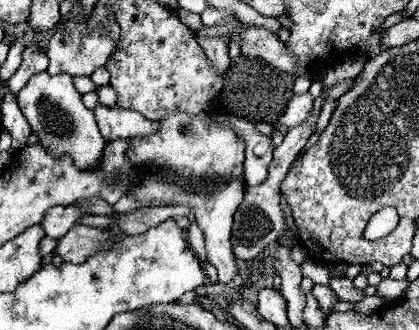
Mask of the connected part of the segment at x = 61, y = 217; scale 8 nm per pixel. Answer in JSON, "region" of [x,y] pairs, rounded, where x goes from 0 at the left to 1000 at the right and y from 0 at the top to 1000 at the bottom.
{"region":[[[172,618],[167,624],[134,624],[134,630],[115,636],[115,648],[95,673],[95,685],[105,691],[110,715],[148,721],[172,685],[181,685],[191,655],[196,655],[196,642],[186,624],[172,624]]]}

